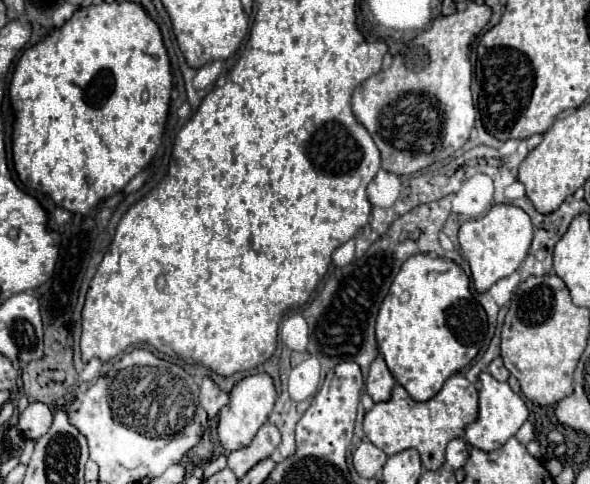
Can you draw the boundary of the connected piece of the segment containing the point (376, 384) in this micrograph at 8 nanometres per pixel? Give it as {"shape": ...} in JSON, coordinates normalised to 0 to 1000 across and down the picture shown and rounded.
{"shape":[[[642,731],[629,760],[625,760],[625,773],[622,773],[622,785],[619,785],[619,802],[622,802],[622,814],[636,826],[636,831],[646,831],[646,826],[659,826],[663,818],[663,802],[669,793],[669,781],[663,777],[649,736]]]}

